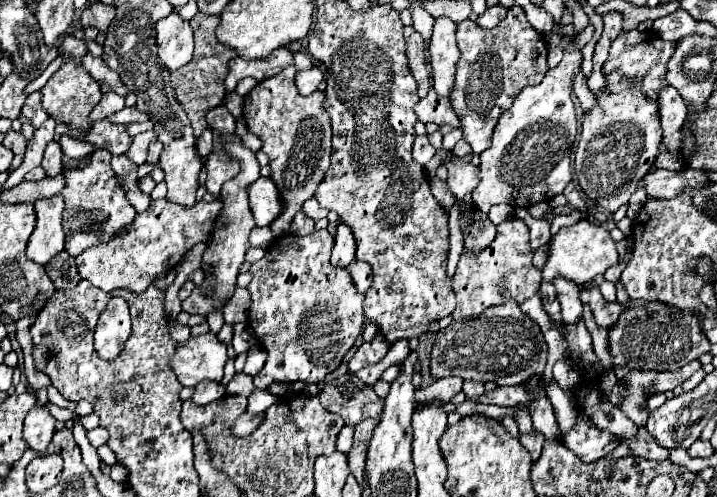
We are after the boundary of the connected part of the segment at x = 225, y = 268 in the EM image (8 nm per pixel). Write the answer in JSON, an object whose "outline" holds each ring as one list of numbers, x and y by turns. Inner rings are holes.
{"outline":[[218,106,218,108,212,108,208,114,206,114,206,120,208,120,208,126,216,132,222,134,222,144,226,150,230,150,230,156,236,156,240,166,242,166,242,172,234,178,234,180,228,180,224,186,222,186,222,192,220,192,220,202,222,202,222,212,216,220,216,230,212,232,210,236,210,242,208,242,208,248,202,256,202,272,204,272,204,284,198,286,192,296,182,302,182,310,186,310,188,314,200,314,200,316,208,316,210,312,214,310,222,310,226,306,226,302,232,298,234,290,236,290,236,276,240,274,240,266,244,262,244,256,250,248,248,244,248,236,250,236,250,230,256,226,254,224,254,216,250,212,250,206,248,206,248,198,246,198,246,188,260,178,260,164,254,156,252,150,244,148,240,138,234,134,234,126,236,126,236,120,234,116,228,112,226,106]]}

